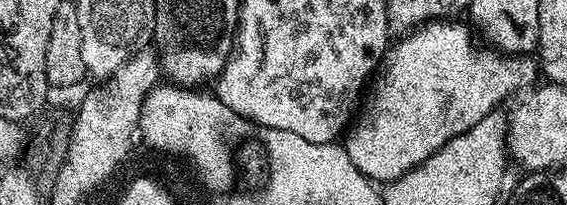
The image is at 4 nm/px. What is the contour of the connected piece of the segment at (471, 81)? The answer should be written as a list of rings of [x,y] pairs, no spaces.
[[[439,20],[419,26],[409,34],[399,37],[393,43],[392,52],[382,59],[380,73],[377,75],[378,83],[377,78],[373,83],[374,106],[368,107],[362,115],[357,115],[356,121],[345,135],[347,138],[344,138],[352,164],[356,164],[356,168],[365,178],[378,184],[394,182],[424,160],[428,160],[428,156],[435,154],[445,142],[480,124],[484,116],[495,113],[501,107],[498,105],[509,94],[522,89],[525,91],[535,85],[534,77],[539,77],[540,66],[533,57],[504,54],[486,44],[477,46],[474,43],[475,31],[458,21],[462,20]]]

